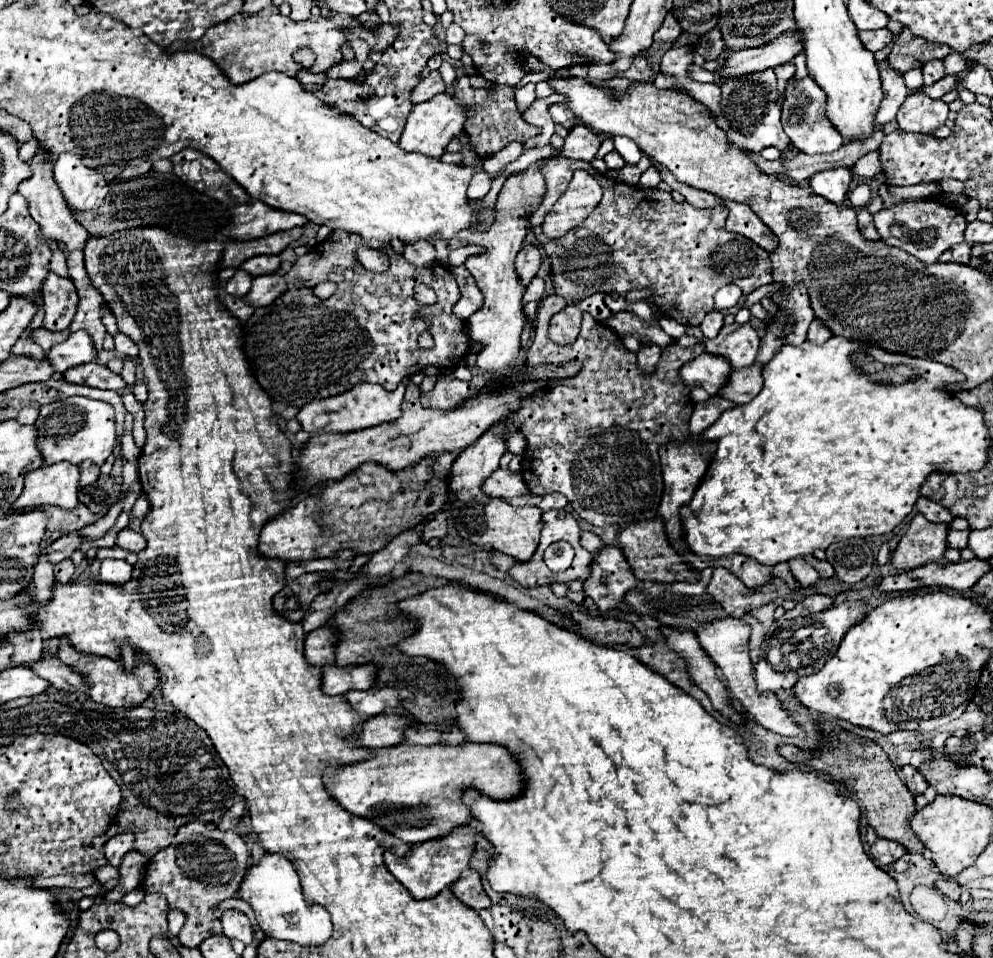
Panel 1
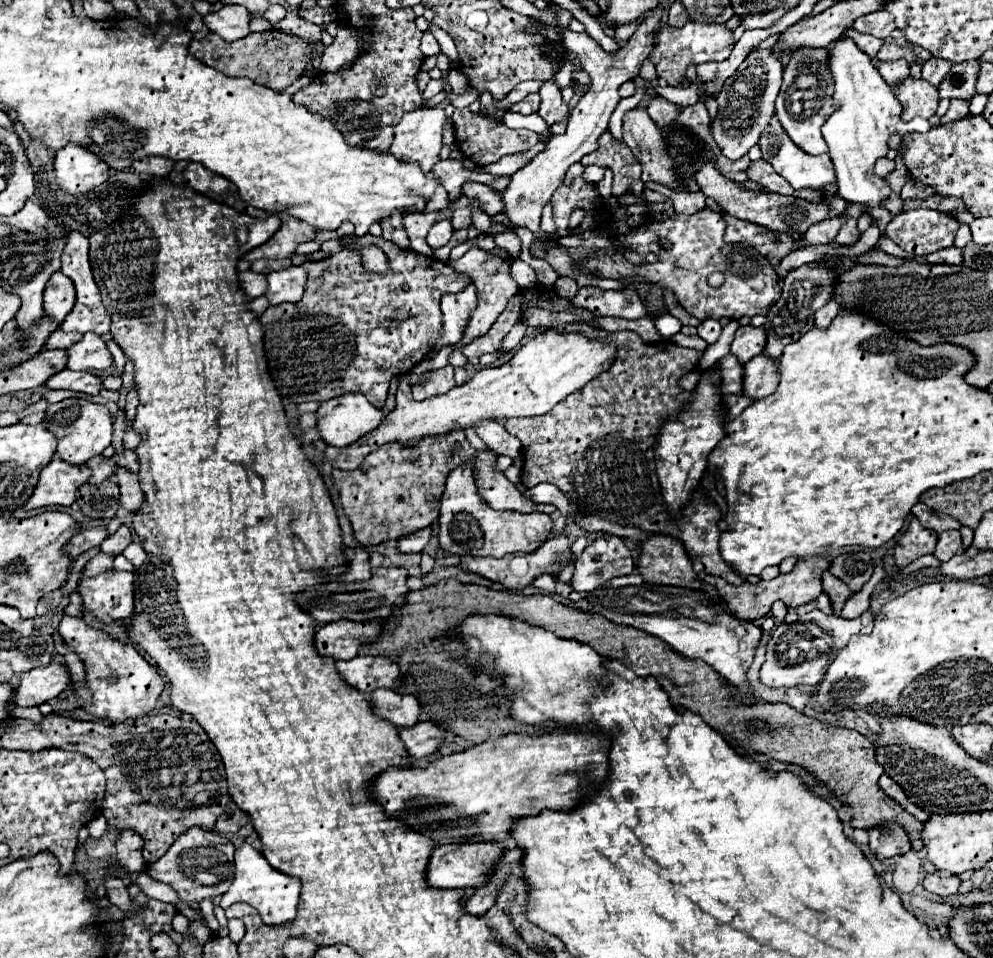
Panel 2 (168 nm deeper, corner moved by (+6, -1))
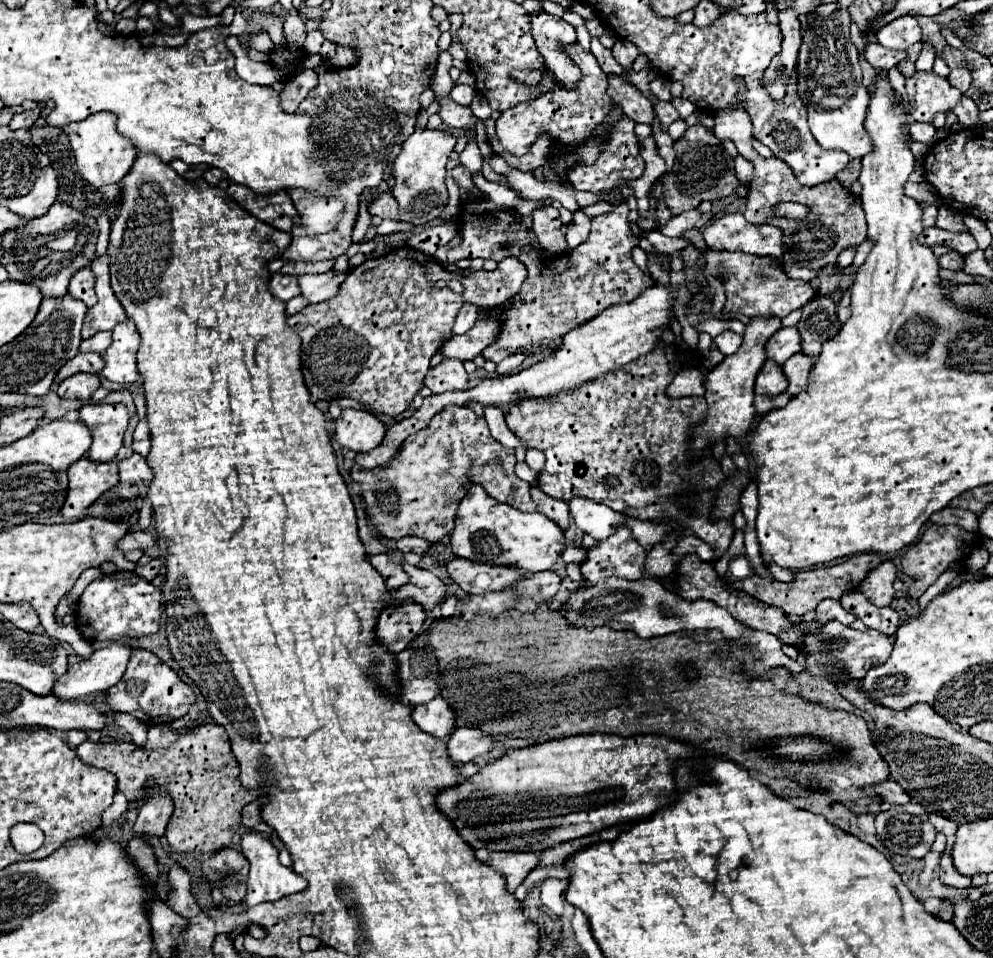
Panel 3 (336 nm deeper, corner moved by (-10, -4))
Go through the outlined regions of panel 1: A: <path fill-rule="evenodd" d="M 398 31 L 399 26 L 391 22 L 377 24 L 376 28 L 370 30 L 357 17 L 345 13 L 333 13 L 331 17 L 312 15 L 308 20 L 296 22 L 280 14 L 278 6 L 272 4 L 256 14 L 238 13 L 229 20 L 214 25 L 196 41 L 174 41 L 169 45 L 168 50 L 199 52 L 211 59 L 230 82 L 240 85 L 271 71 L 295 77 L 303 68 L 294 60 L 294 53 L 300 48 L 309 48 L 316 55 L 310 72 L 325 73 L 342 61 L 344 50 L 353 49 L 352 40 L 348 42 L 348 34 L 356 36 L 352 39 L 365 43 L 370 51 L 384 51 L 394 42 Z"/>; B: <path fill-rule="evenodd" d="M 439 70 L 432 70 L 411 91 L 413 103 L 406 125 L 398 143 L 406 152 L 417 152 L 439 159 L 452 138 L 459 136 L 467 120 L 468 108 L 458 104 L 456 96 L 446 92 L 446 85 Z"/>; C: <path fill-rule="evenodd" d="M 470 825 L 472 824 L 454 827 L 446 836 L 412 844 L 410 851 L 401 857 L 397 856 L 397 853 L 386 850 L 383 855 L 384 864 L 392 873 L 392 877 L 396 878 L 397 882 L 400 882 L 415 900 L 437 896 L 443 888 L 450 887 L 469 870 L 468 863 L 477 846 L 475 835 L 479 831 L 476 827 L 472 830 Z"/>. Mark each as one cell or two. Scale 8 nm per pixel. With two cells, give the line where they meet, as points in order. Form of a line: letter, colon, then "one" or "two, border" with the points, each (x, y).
A: one
B: two, border (445, 91), (435, 93), (423, 101), (413, 103)
C: one

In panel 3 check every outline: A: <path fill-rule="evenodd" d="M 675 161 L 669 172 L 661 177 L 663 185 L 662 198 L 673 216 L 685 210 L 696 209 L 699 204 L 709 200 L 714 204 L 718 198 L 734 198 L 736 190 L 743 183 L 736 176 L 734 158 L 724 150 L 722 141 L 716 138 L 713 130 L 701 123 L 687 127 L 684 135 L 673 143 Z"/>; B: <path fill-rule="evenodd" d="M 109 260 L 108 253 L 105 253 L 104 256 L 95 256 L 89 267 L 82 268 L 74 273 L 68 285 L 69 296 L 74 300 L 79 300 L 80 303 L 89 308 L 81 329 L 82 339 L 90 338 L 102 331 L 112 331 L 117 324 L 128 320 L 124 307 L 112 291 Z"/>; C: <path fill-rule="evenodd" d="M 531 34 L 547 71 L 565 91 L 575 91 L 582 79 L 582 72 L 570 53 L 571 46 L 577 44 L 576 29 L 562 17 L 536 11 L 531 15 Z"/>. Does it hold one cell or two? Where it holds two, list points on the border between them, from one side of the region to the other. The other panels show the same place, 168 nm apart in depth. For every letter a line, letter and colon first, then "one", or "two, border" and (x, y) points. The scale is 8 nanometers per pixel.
A: one
B: two, border (90, 267), (94, 277), (96, 303), (89, 309)
C: one

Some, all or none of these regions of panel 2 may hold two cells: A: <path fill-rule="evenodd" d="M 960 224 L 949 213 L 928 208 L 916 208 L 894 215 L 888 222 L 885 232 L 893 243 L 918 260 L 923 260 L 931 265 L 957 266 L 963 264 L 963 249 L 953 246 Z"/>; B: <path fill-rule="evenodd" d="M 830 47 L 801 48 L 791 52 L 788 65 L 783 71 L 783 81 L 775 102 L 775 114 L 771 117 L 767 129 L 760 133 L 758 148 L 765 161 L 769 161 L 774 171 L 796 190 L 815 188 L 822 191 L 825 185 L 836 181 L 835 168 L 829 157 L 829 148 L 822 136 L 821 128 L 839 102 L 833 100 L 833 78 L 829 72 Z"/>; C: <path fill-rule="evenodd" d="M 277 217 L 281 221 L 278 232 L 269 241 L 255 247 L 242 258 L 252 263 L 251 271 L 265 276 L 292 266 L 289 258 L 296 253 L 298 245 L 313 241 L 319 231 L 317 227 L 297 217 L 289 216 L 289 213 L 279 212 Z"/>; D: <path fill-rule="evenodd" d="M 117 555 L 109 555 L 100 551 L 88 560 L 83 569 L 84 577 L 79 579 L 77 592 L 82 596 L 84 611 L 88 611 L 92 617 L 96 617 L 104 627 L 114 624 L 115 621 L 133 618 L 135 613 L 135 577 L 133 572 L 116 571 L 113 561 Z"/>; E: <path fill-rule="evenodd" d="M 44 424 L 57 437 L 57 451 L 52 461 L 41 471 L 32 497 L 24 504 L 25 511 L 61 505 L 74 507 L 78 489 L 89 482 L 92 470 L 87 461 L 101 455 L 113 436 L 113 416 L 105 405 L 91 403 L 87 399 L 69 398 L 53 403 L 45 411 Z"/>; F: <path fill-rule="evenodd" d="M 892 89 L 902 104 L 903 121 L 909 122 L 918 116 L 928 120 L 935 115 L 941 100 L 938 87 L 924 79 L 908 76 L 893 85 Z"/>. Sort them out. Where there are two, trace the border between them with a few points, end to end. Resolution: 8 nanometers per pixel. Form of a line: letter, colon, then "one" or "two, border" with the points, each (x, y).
A: two, border (952, 246), (945, 246), (930, 252), (922, 259)
B: two, border (775, 114), (784, 132), (795, 144), (810, 154), (828, 154)
C: two, border (288, 258), (263, 257), (251, 262)
D: two, border (112, 568), (103, 570), (94, 576), (84, 576)
E: two, border (55, 456), (57, 455), (70, 463), (86, 464)
F: one

